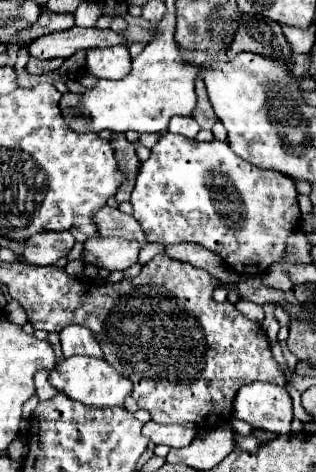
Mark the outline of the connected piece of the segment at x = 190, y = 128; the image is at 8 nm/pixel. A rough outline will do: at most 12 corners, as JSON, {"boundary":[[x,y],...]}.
{"boundary":[[174,117],[168,127],[178,133],[194,139],[200,131],[194,117]]}

